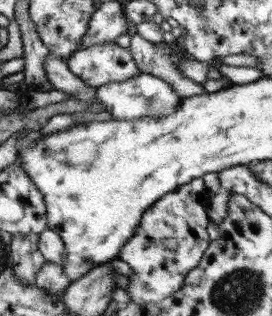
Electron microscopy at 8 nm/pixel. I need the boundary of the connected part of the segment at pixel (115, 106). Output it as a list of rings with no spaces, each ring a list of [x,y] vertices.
[[[142,73],[137,77],[132,77],[128,81],[113,81],[98,88],[98,97],[103,109],[112,115],[113,119],[135,120],[140,117],[167,117],[178,110],[182,104],[182,97],[171,87],[171,84],[156,75]]]

